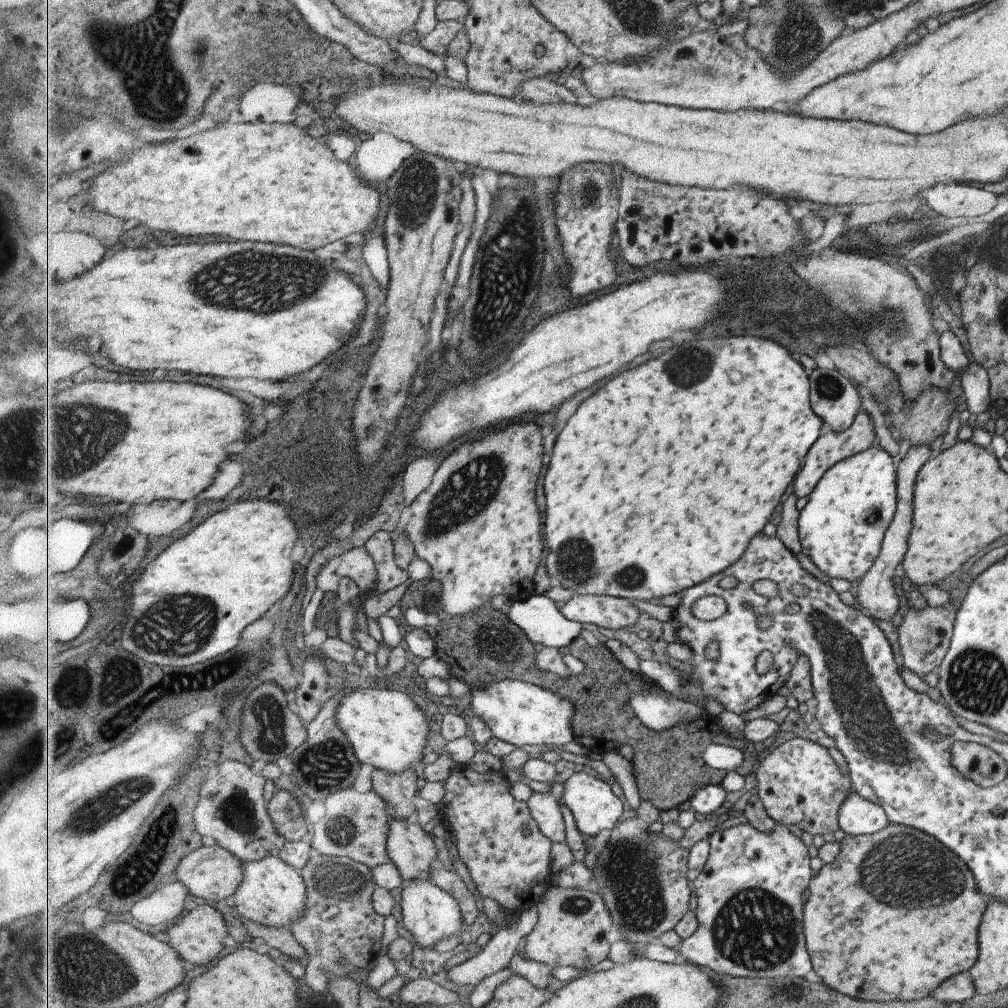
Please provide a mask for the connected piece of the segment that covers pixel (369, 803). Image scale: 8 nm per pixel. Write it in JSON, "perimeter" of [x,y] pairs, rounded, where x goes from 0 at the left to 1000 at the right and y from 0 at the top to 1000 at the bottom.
{"perimeter":[[[349,781],[347,784],[335,785],[335,788],[323,794],[322,800],[322,810],[312,818],[314,828],[309,835],[318,848],[351,852],[368,861],[388,854],[386,831],[389,810],[385,795],[377,787],[371,783],[355,786]]]}

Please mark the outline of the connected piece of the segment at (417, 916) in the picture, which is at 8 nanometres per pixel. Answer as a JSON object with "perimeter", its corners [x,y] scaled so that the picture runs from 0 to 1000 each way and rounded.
{"perimeter":[[[423,871],[403,876],[398,899],[404,923],[425,945],[429,945],[433,937],[437,937],[437,933],[448,931],[452,927],[462,929],[464,917],[460,915],[458,900],[454,897],[454,892]]]}

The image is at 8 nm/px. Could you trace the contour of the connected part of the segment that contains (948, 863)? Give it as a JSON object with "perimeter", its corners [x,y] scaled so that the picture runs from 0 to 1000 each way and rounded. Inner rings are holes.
{"perimeter":[[[882,816],[873,825],[864,828],[839,828],[829,854],[815,860],[812,869],[808,870],[808,877],[804,878],[804,885],[799,885],[799,926],[800,937],[804,937],[803,948],[808,948],[806,962],[807,970],[819,976],[819,978],[856,993],[905,994],[919,991],[922,986],[933,978],[938,970],[962,962],[971,949],[971,923],[974,908],[979,902],[977,889],[971,884],[968,872],[960,858],[938,837],[933,837],[921,826],[917,827],[910,821]]]}

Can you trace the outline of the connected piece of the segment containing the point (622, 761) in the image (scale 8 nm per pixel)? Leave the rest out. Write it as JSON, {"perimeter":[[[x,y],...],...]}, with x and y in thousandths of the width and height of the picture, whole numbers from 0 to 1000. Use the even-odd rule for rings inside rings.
{"perimeter":[[[604,745],[595,750],[601,760],[605,763],[605,767],[616,782],[617,788],[621,791],[627,803],[633,803],[636,790],[628,768],[628,758],[622,754],[613,745]]]}

